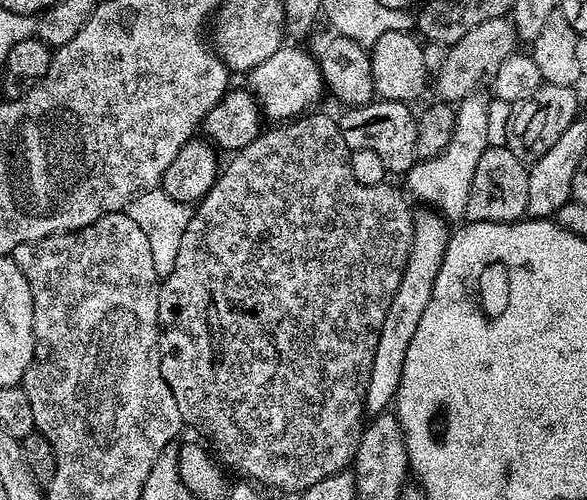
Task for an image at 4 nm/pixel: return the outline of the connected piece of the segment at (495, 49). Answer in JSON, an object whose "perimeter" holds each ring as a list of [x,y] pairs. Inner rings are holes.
{"perimeter":[[[508,16],[490,18],[490,22],[481,22],[474,26],[466,38],[459,40],[457,44],[451,45],[444,53],[442,66],[434,73],[434,88],[441,101],[459,102],[467,96],[473,95],[477,90],[491,81],[492,76],[506,58],[517,51],[518,37],[516,27],[512,25]]]}

